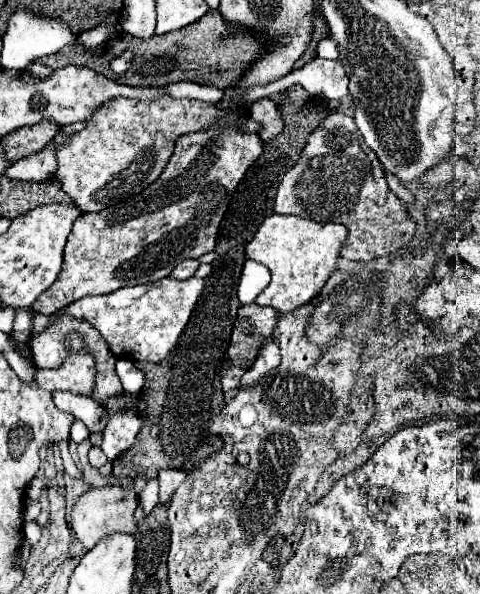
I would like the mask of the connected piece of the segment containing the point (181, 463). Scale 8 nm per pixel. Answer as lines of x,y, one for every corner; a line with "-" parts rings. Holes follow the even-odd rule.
293,85
287,89
283,103
279,103
279,109
285,117
285,127
281,135
277,135
271,143
265,143
265,151
249,167
233,195
235,201
229,203
215,247
219,259
213,261
213,273
205,279
205,291
191,315
191,321
179,337
177,347
167,359
159,363
135,363
135,367
147,377
143,395
147,399
147,413
151,415
151,419
139,431
135,445
125,455
113,461
115,477
155,477
151,475
151,469
149,473
145,473
147,467
143,465
159,465
157,469
167,467
187,471
187,467
191,465
191,455
199,451
199,447
187,445
199,443
199,439
207,439
209,423
215,419
215,415
219,415
221,407
225,405
225,393
221,389
219,371
225,359
225,351
229,347
229,337
233,331
237,309
241,305
237,299
237,281
245,263
243,251
245,245
251,241
251,233
255,233
259,223
263,223
265,215
273,211
273,199
277,193
275,185
279,185
281,175
297,163
299,153
307,143
307,137
315,131
315,107
323,107
323,99
317,101
301,85
-
185,377
189,377
187,385
-
169,415
173,415
173,419
169,419

